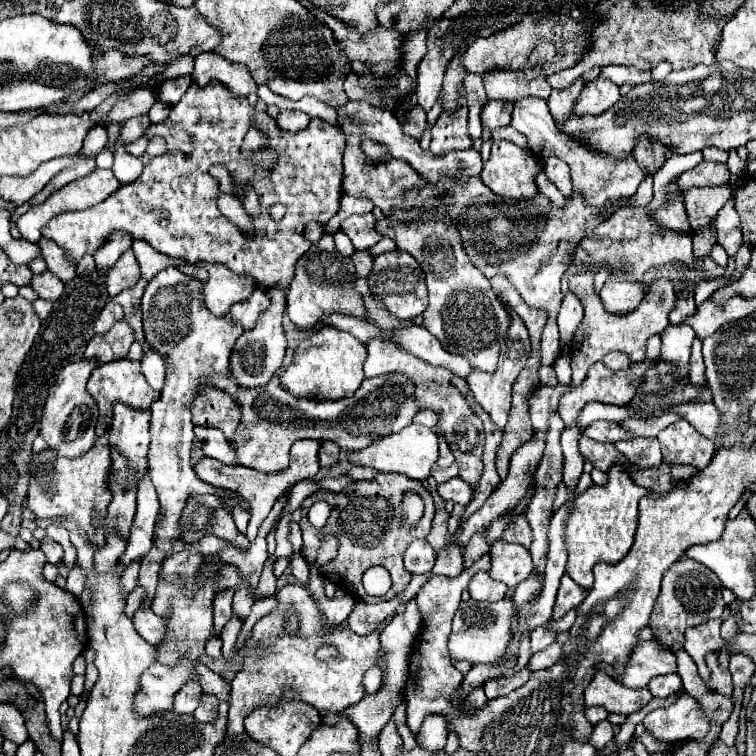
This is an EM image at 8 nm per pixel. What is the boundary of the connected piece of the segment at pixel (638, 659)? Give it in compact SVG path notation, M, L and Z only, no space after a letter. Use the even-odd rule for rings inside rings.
M649 640L639 642L633 648L625 666L625 672L617 672L611 664L599 664L597 668L605 674L611 674L615 680L629 688L643 688L649 684L651 678L659 674L677 672L677 658L671 650L659 648L653 640Z

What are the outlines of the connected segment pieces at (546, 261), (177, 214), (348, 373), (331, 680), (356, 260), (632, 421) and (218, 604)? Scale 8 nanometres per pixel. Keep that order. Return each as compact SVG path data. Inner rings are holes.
M477 176L467 180L463 190L453 194L451 202L445 206L445 214L457 224L471 264L487 278L503 274L529 306L549 312L541 338L541 356L545 366L551 366L559 358L559 332L555 318L563 298L559 284L563 272L567 270L567 260L571 258L575 244L587 236L585 230L593 230L603 218L611 216L617 206L619 204L591 206L583 194L573 192L565 198L561 208L547 206L547 214L543 214L541 194L523 200L501 198L493 194Z
M213 80L205 88L191 84L167 120L153 124L151 130L129 144L127 150L133 156L143 158L147 142L153 136L165 138L167 152L153 158L135 182L123 184L95 206L63 212L51 218L45 224L43 236L57 242L73 264L85 254L95 254L107 242L111 232L123 230L131 234L133 240L149 242L161 254L191 264L219 262L237 274L247 272L263 288L257 287L245 302L237 302L229 312L245 330L251 330L257 316L269 306L265 288L287 290L293 280L295 260L311 246L303 238L303 228L311 220L323 224L339 210L345 134L339 128L331 128L331 124L323 124L323 120L311 120L309 126L299 132L281 130L267 112L253 108L245 96L237 96L221 82ZM251 126L255 126L267 140L259 152L273 150L277 154L277 164L271 170L255 166L253 156L241 154L241 144ZM213 164L225 166L237 184L251 182L259 194L261 214L253 218L255 240L243 238L241 230L217 208L217 178L209 174ZM273 202L287 206L287 214L281 222L271 220L269 216Z
M323 326L313 332L309 338L301 340L293 362L279 372L279 382L293 396L317 396L339 400L353 396L363 382L363 362L365 362L365 344L359 342L353 334L337 330L335 326Z
M287 584L283 586L279 592L279 608L273 614L267 614L265 618L261 618L255 626L251 636L247 636L243 652L245 652L245 660L243 660L243 668L237 672L237 676L231 682L231 702L229 702L229 714L227 714L227 734L229 736L239 736L245 732L243 728L243 718L245 714L249 714L253 708L259 706L259 696L263 696L263 704L275 704L279 698L287 698L287 700L301 700L307 702L311 706L315 706L319 712L339 712L347 706L357 704L363 696L365 696L365 688L363 688L363 676L365 672L371 668L371 664L377 664L377 650L379 650L379 636L383 630L383 626L390 623L390 616L387 617L381 626L371 634L359 636L353 630L345 628L345 626L329 626L323 622L323 616L317 608L317 602L313 600L311 592L305 586L299 584ZM295 606L295 610L301 616L301 632L299 636L289 636L283 630L283 612L287 608ZM323 646L333 646L337 648L337 658L331 658L327 662L317 658L317 650Z
M365 250L365 252L355 252L351 256L353 264L355 264L355 272L357 272L357 278L367 278L369 272L371 272L371 264L373 264L373 256Z
M667 412L655 418L627 418L621 422L621 426L625 426L627 430L631 430L635 436L639 438L649 438L649 436L657 436L659 430L667 428L669 424L673 424L675 420L679 420L681 416L677 412Z
M227 588L227 590L219 592L219 596L215 596L215 600L213 600L213 622L215 622L217 634L223 630L223 626L233 616L233 606L231 606L233 594L235 594L235 588Z

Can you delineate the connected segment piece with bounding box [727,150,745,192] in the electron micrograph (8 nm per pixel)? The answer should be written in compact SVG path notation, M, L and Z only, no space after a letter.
M731 150L731 152L729 152L727 166L729 166L731 174L733 174L733 178L731 178L731 186L733 186L733 192L735 192L735 184L739 184L739 176L745 176L745 174L743 174L743 172L745 172L745 162L737 156L735 150Z

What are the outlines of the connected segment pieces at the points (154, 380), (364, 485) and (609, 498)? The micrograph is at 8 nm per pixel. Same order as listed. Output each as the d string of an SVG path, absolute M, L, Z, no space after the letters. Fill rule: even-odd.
M143 350L141 370L143 370L147 382L149 382L157 392L161 392L163 380L165 380L165 364L163 364L161 356L159 356L155 350Z
M377 474L371 482L369 480L359 480L349 484L343 492L335 494L329 490L319 490L317 494L309 496L303 502L303 518L299 522L301 532L303 532L303 548L301 554L303 558L307 558L309 564L315 562L317 552L321 548L321 530L315 530L309 520L307 520L307 510L311 508L311 504L315 504L317 500L325 500L331 506L331 516L327 520L327 526L323 528L323 536L333 534L339 542L339 550L337 556L323 564L319 570L321 574L337 584L337 576L339 576L339 586L345 588L349 594L353 594L355 598L363 600L363 602L379 602L379 600L391 600L397 594L401 594L405 590L405 586L411 580L411 572L407 572L407 568L403 566L403 554L407 550L407 546L417 540L417 538L425 538L431 530L431 520L433 520L433 498L429 494L429 490L419 482L419 480L411 480L407 476L399 476L399 474ZM405 492L415 492L423 498L425 502L425 514L423 518L415 524L415 526L407 526L403 520L403 498ZM369 566L383 566L387 568L387 572L391 574L393 586L385 596L369 596L363 590L361 584L361 576Z
M615 466L609 470L609 482L605 486L593 484L587 492L577 496L573 514L567 520L565 542L567 542L567 574L585 590L593 586L593 566L597 562L619 562L633 544L637 528L637 504L647 490L633 484L631 476L623 468Z

